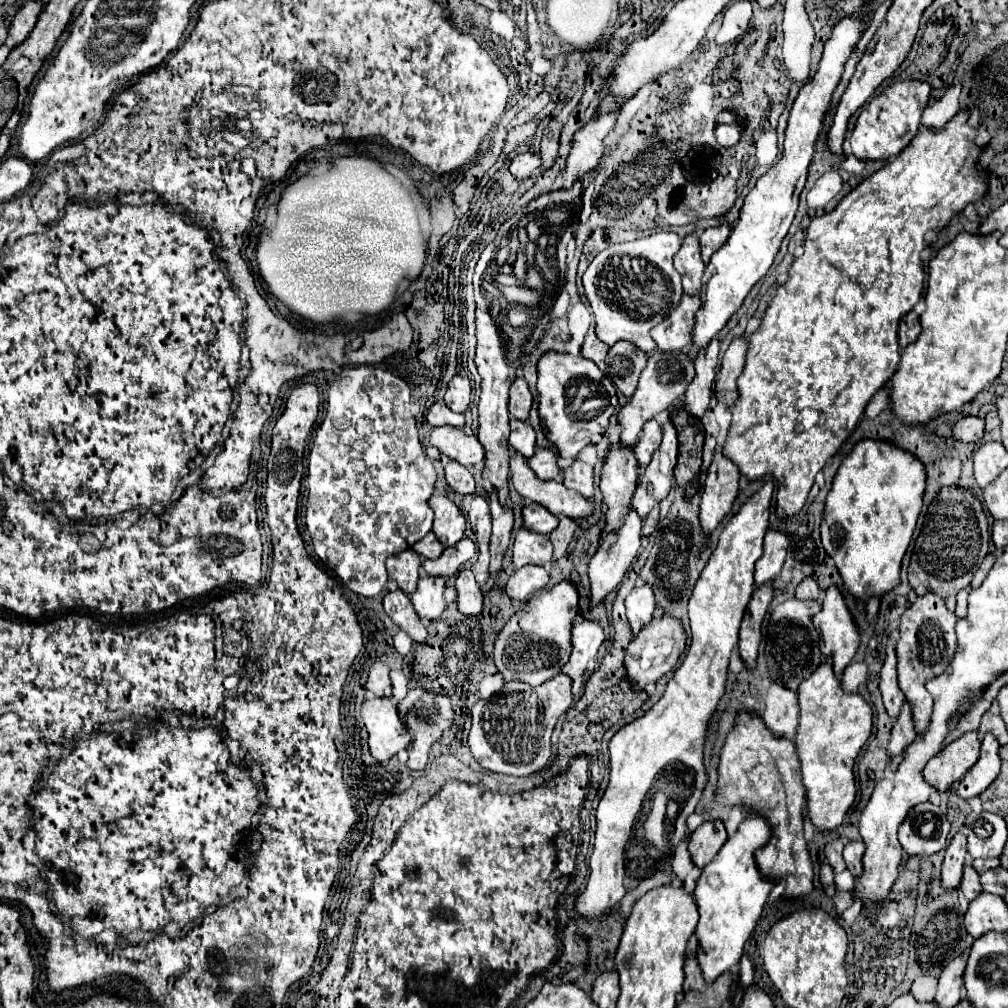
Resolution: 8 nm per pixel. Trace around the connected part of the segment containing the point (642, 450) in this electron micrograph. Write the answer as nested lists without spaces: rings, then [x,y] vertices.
[[[650,420],[644,424],[642,428],[642,436],[638,440],[638,444],[634,446],[634,454],[636,454],[636,460],[638,460],[638,466],[644,470],[646,464],[650,462],[654,450],[658,450],[658,444],[662,440],[662,430],[660,430],[660,424],[656,420]]]

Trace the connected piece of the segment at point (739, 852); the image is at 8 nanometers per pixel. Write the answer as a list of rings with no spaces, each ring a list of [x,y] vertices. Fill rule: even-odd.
[[[748,812],[738,832],[726,840],[724,848],[702,870],[702,876],[698,878],[694,890],[694,898],[700,912],[696,938],[700,942],[698,962],[706,982],[714,982],[716,976],[736,968],[738,960],[744,954],[744,946],[754,934],[754,928],[762,916],[762,910],[768,902],[768,894],[774,888],[774,882],[760,872],[754,860],[756,848],[762,848],[766,840],[770,840],[770,824],[766,824],[762,816],[750,816]]]

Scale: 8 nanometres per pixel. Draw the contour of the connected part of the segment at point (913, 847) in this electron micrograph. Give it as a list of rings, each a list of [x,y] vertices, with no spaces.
[[[906,818],[900,824],[900,832],[898,832],[898,840],[902,844],[902,848],[910,854],[910,856],[930,856],[936,854],[938,850],[942,850],[946,846],[946,836],[936,832],[932,836],[922,836],[914,822],[910,818]]]

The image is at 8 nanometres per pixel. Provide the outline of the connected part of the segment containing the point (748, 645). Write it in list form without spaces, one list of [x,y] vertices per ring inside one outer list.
[[[772,584],[756,588],[754,594],[752,594],[752,600],[746,608],[742,626],[740,626],[740,644],[738,644],[738,648],[740,648],[740,656],[746,664],[746,668],[750,668],[750,670],[756,668],[758,646],[760,646],[760,640],[762,640],[760,626],[762,626],[762,620],[766,616],[766,610],[772,602],[772,596],[774,596],[774,586]]]

